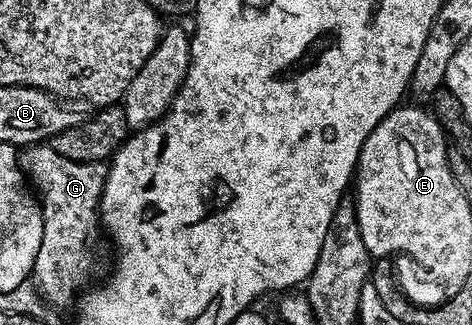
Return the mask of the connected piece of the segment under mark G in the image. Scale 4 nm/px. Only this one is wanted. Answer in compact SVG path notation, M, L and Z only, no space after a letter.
M46 142L23 147L20 163L23 173L40 197L44 218L44 238L40 238L32 284L38 287L39 294L52 307L66 308L70 303L71 307L76 300L76 295L73 295L78 291L81 293L91 283L94 243L98 240L98 232L100 236L98 204L102 201L107 165L72 162L72 158L56 154L56 150L52 150Z

